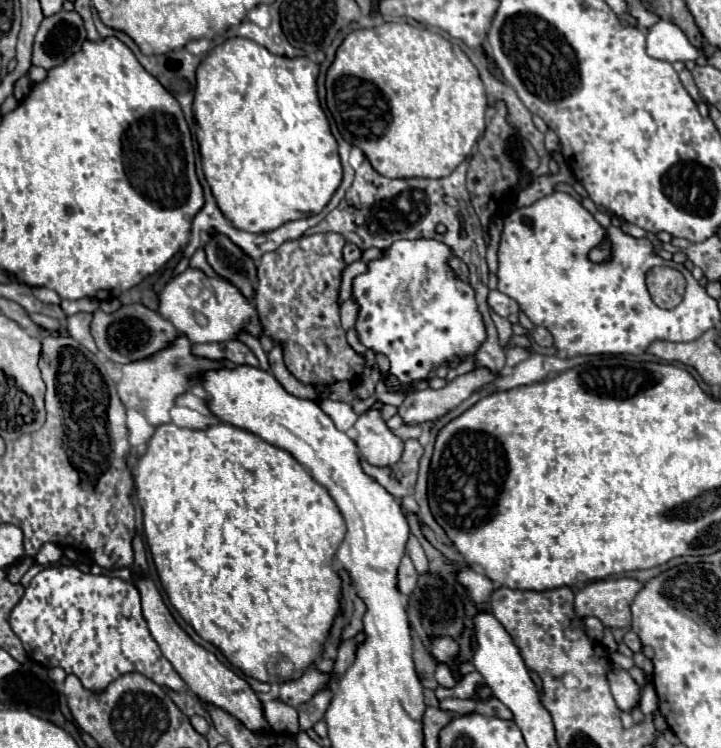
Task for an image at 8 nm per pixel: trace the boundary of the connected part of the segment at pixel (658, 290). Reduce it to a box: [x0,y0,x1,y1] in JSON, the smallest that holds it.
[647,267,685,309]

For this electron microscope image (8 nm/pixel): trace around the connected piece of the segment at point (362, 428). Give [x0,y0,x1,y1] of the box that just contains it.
[355,409,403,467]

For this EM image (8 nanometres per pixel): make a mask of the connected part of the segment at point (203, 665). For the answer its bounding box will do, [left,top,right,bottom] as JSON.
[135,575,269,731]

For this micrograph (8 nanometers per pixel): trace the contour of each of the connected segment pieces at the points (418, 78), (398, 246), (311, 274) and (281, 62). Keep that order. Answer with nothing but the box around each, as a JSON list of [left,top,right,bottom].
[[327,23,487,179],[353,239,485,383],[255,233,365,385],[193,37,341,233]]

